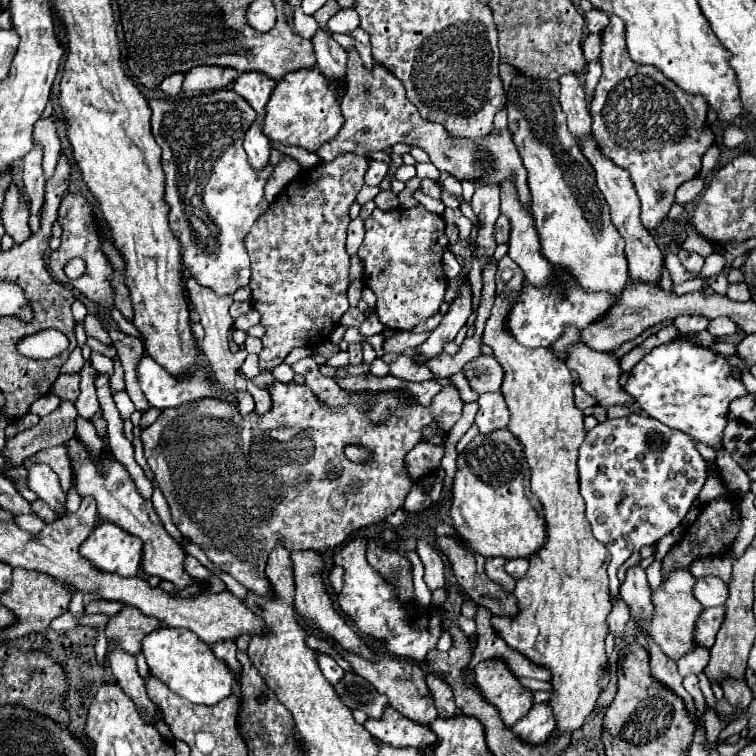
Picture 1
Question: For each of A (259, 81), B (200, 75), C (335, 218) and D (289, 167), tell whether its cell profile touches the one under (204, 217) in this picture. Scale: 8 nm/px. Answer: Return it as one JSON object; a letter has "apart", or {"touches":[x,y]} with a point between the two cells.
{"A":{"touches":[246,100]},"B":{"touches":[219,89]},"C":{"touches":[245,246]},"D":{"touches":[265,186]}}

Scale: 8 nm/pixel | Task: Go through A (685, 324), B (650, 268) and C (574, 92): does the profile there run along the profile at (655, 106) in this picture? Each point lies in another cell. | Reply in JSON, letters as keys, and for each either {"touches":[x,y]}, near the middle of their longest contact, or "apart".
{"A":"apart","B":{"touches":[630,180]},"C":{"touches":[591,118]}}

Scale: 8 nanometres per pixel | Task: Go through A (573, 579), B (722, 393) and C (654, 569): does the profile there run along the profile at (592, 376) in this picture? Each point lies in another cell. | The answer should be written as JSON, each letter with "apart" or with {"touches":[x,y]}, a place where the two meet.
{"A":{"touches":[567,366]},"B":{"touches":[628,393]},"C":"apart"}

